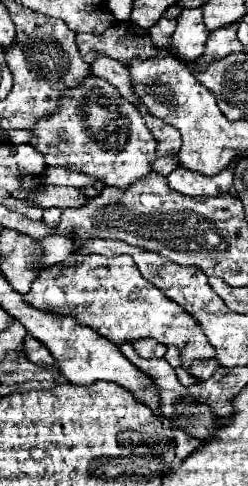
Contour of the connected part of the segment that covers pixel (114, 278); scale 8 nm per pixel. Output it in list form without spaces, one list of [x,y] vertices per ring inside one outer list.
[[[75,253],[65,265],[51,265],[43,269],[23,299],[43,311],[73,315],[81,325],[91,327],[95,333],[115,345],[141,337],[157,339],[163,345],[177,345],[181,349],[185,369],[195,359],[215,357],[215,351],[197,321],[189,317],[187,311],[183,311],[183,307],[179,307],[175,301],[167,299],[153,283],[141,277],[135,261],[129,255],[103,257]]]

